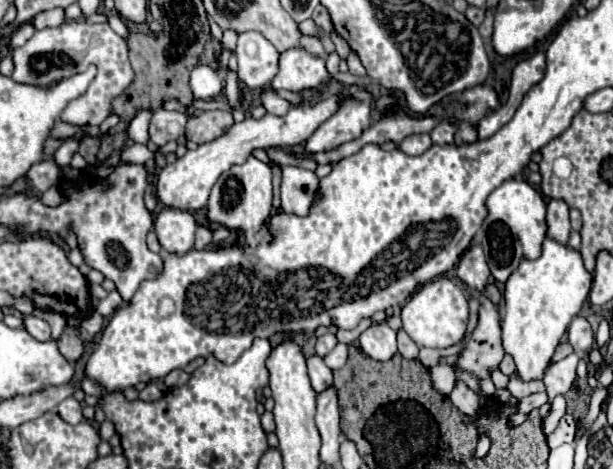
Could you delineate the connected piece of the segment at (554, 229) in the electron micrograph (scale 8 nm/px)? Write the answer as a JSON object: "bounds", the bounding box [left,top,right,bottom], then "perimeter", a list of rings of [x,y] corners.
{"bounds":[546,200,570,244],"perimeter":[[[550,200],[546,212],[546,226],[548,236],[560,244],[566,244],[570,238],[570,218],[568,218],[568,204],[564,200]]]}

